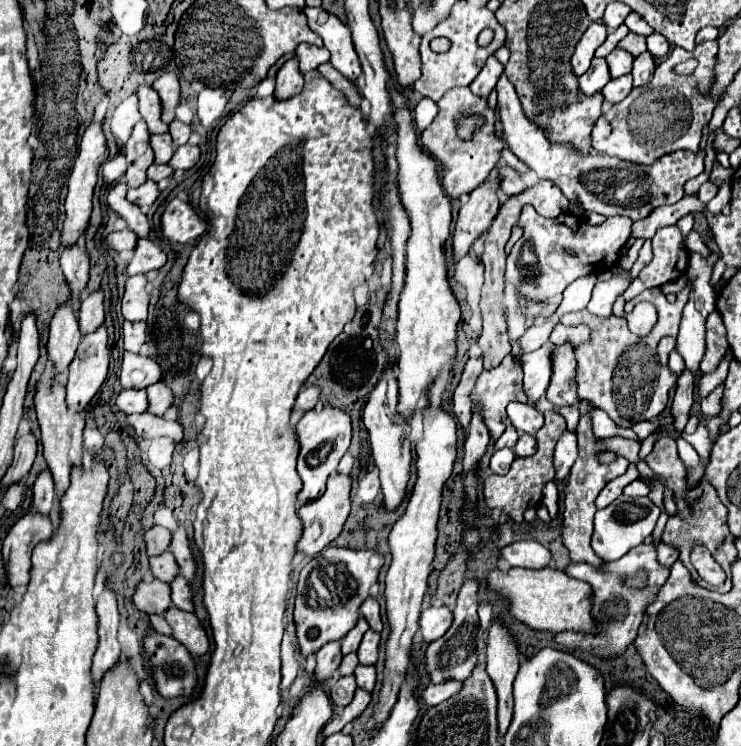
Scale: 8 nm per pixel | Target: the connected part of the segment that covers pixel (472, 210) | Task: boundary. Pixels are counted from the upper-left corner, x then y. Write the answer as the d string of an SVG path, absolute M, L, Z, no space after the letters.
M498 179L484 181L478 189L474 189L468 201L460 207L454 235L452 235L452 261L464 257L470 245L492 225L492 219L498 211Z

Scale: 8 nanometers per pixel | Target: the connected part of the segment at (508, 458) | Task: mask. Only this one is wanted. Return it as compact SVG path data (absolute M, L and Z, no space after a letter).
M506 447L506 449L500 449L500 451L496 451L496 453L492 455L492 459L490 459L490 469L492 469L494 473L498 473L498 475L506 475L514 459L516 459L516 455L514 455L512 449L508 449L508 447Z

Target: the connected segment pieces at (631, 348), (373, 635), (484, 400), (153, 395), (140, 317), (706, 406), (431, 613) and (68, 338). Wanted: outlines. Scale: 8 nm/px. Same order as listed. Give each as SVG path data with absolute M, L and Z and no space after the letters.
M690 285L678 293L676 303L668 303L666 295L662 293L660 287L646 289L638 297L626 301L626 313L632 311L632 307L640 301L652 301L658 311L658 321L654 329L646 337L636 337L634 333L628 331L626 319L624 317L596 317L592 313L578 311L578 313L566 313L562 315L560 323L562 325L588 325L590 327L590 343L574 347L576 359L578 359L578 369L576 369L576 383L578 383L578 397L588 399L592 405L604 409L614 423L622 427L630 427L636 417L638 421L656 417L664 411L668 403L668 393L676 385L676 375L670 373L668 367L658 365L656 357L656 345L664 335L676 335L678 333L678 323L682 317L682 307L688 301L688 291Z
M368 629L368 633L364 635L356 655L358 655L358 661L360 665L374 665L376 659L378 659L378 643L380 643L380 633Z
M504 359L500 367L484 371L470 395L470 401L480 405L486 429L490 429L490 439L496 441L498 435L510 425L506 415L506 405L510 401L526 401L522 389L522 369L518 359Z
M154 383L146 387L148 393L148 413L162 415L172 405L172 391L164 383Z
M134 275L126 281L124 297L122 297L122 315L126 321L146 321L148 313L148 289L146 289L146 277Z
M722 385L716 387L708 397L702 399L702 413L704 415L716 415L718 405L720 405L720 397L722 397Z
M428 607L420 613L420 633L426 643L440 639L452 625L452 611L448 607Z
M66 301L50 321L50 335L46 343L48 361L56 373L66 373L80 343L76 309Z

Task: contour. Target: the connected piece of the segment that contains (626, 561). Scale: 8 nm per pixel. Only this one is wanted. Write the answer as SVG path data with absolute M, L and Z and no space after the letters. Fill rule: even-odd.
M638 545L630 549L622 559L604 563L600 569L592 567L590 563L574 563L570 561L564 569L570 577L582 579L588 585L592 585L592 617L594 617L594 627L596 633L576 633L576 631L562 631L554 633L554 641L564 647L580 649L586 653L592 653L600 659L614 659L626 651L628 645L634 643L634 637L638 633L638 627L642 623L642 615L656 601L656 593L668 579L668 569L664 569L656 561L656 549L652 545ZM638 571L646 571L646 585L642 587L632 587L626 581L634 577Z

